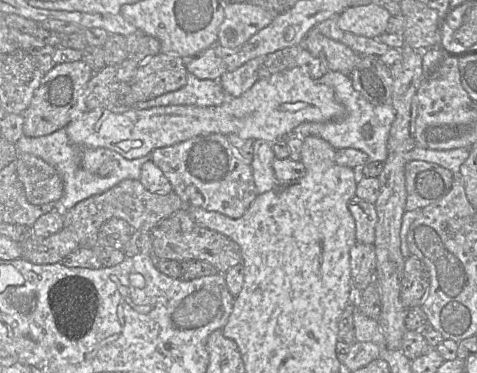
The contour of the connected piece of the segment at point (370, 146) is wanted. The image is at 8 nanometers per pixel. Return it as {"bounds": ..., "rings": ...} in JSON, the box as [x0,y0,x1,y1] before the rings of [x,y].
{"bounds":[294,71,395,162],"rings":[[[328,71],[317,81],[334,90],[336,100],[346,109],[346,115],[339,120],[303,122],[294,128],[294,133],[303,139],[308,136],[318,136],[330,143],[336,150],[354,148],[365,152],[370,161],[385,162],[388,156],[387,140],[395,119],[395,109],[392,104],[370,103],[354,88],[350,77],[339,71]]]}

